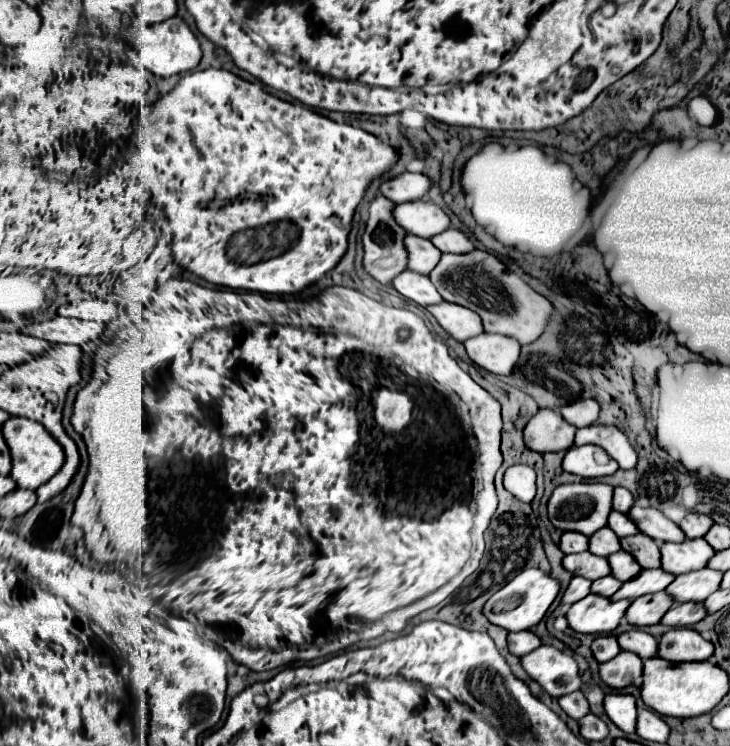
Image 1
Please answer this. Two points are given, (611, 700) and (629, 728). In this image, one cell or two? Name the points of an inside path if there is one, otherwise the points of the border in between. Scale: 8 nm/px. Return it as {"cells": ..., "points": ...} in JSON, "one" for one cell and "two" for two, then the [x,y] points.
{"cells":"one","points":[[616,715]]}

